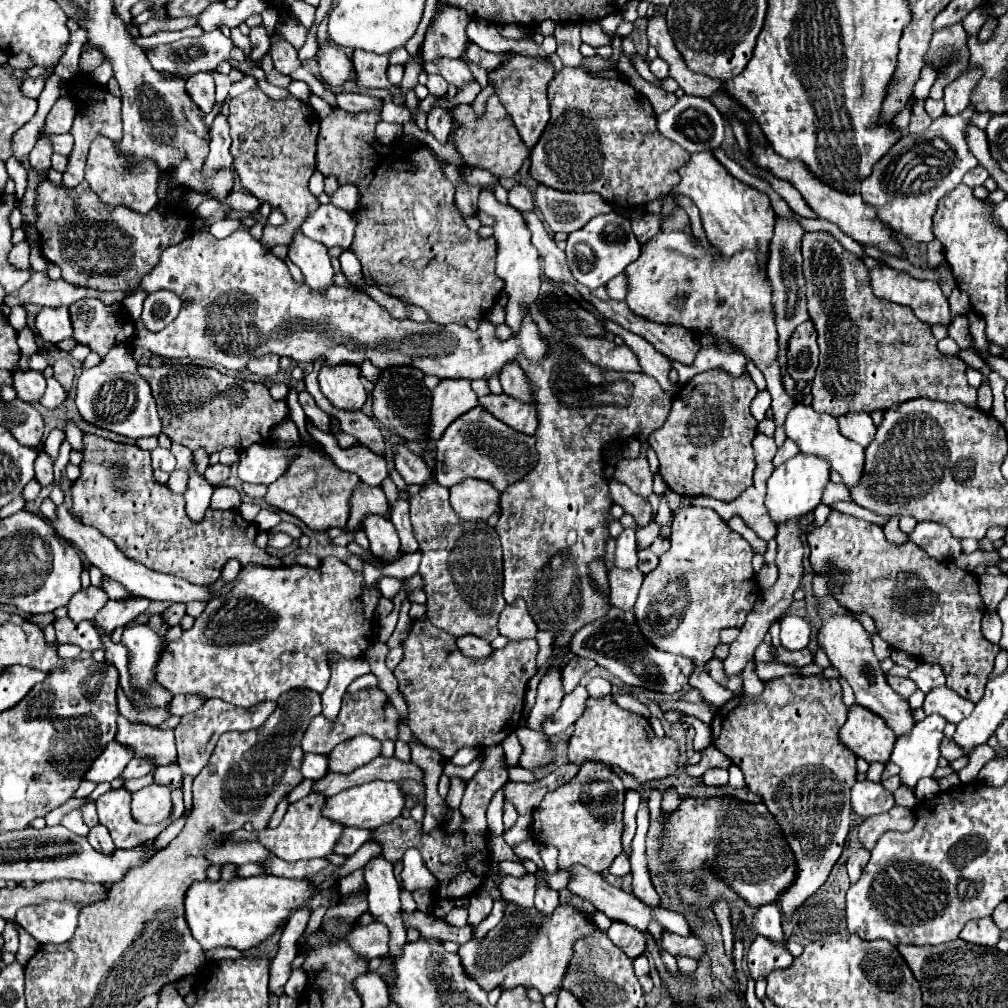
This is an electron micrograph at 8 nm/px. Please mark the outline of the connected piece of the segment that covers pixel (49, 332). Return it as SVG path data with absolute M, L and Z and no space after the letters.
M41 308L35 320L35 330L39 338L47 344L61 342L73 336L69 310L67 308Z

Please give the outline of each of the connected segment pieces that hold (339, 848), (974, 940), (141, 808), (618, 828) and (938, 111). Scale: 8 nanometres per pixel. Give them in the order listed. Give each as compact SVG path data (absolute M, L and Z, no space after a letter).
M353 827L345 828L343 834L341 834L341 838L335 842L333 852L341 854L341 856L349 856L349 854L357 852L359 846L365 844L370 839L371 834L372 830Z
M979 918L971 920L963 926L959 938L971 942L971 944L981 944L981 946L995 946L1001 938L1001 930L995 926L991 918Z
M149 784L131 796L131 816L139 824L159 824L171 814L171 790Z
M585 762L573 782L549 792L533 812L533 836L539 842L557 846L559 870L583 864L601 874L621 854L623 796L623 782L611 772L609 766Z
M927 98L925 100L925 110L927 110L927 114L935 120L935 118L939 118L939 116L943 116L945 114L945 110L943 110L943 100L931 100L931 98Z

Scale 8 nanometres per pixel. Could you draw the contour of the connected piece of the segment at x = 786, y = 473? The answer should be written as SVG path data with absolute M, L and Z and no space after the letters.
M805 452L795 454L787 462L783 462L777 470L773 470L771 478L767 480L767 496L765 496L765 506L771 514L771 518L779 524L789 518L803 516L807 512L813 512L823 496L823 490L829 482L831 474L831 464L819 456L809 456Z

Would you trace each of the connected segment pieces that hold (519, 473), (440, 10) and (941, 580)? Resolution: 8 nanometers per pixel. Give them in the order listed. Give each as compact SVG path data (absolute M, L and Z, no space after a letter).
M481 406L471 408L469 412L453 420L437 442L437 482L445 488L451 488L465 478L475 478L487 480L491 486L503 492L513 482L521 480L535 464L535 436L527 436L509 428Z
M443 4L435 6L435 14L425 32L423 42L423 58L435 60L439 56L459 58L465 50L465 28L469 24L467 12L461 8L443 8Z
M831 512L829 520L807 534L807 542L811 548L811 566L813 572L827 574L829 568L835 568L841 578L843 572L847 572L847 582L843 584L841 592L837 592L837 578L831 586L831 596L843 604L849 612L865 612L873 618L879 636L895 650L903 650L911 654L919 662L937 662L943 666L947 676L947 686L955 690L961 698L967 698L971 702L979 702L983 698L983 690L987 684L987 676L993 670L995 656L999 652L997 644L991 644L981 634L981 618L985 614L985 604L979 594L979 580L977 576L971 576L969 572L955 566L955 562L939 562L931 558L925 550L921 550L917 544L909 542L903 546L893 546L885 540L883 528L859 520L855 516L847 516L841 512Z

